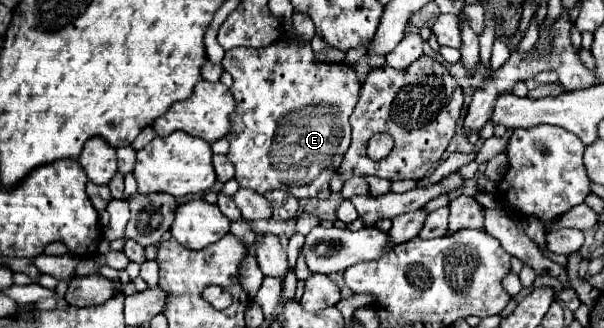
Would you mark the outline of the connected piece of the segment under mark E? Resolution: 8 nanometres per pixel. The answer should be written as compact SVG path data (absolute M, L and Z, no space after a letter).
M292 22L286 24L286 30L284 30L284 36L274 42L272 46L266 46L266 48L234 48L234 50L228 50L224 60L222 60L222 68L234 78L234 84L230 88L234 100L236 100L236 110L232 112L230 116L230 132L226 134L226 140L230 142L230 150L228 150L228 160L234 164L236 168L236 182L240 184L240 188L252 188L260 194L264 192L270 192L270 190L286 190L290 194L294 194L296 198L320 198L320 200L326 200L330 196L330 180L336 172L336 168L340 166L348 146L350 146L350 134L352 134L352 126L348 122L356 102L358 102L358 92L360 92L360 82L356 78L356 72L352 66L348 64L342 64L342 62L320 62L314 52L312 52L312 46L310 42L300 42L296 38L296 32L292 28Z

